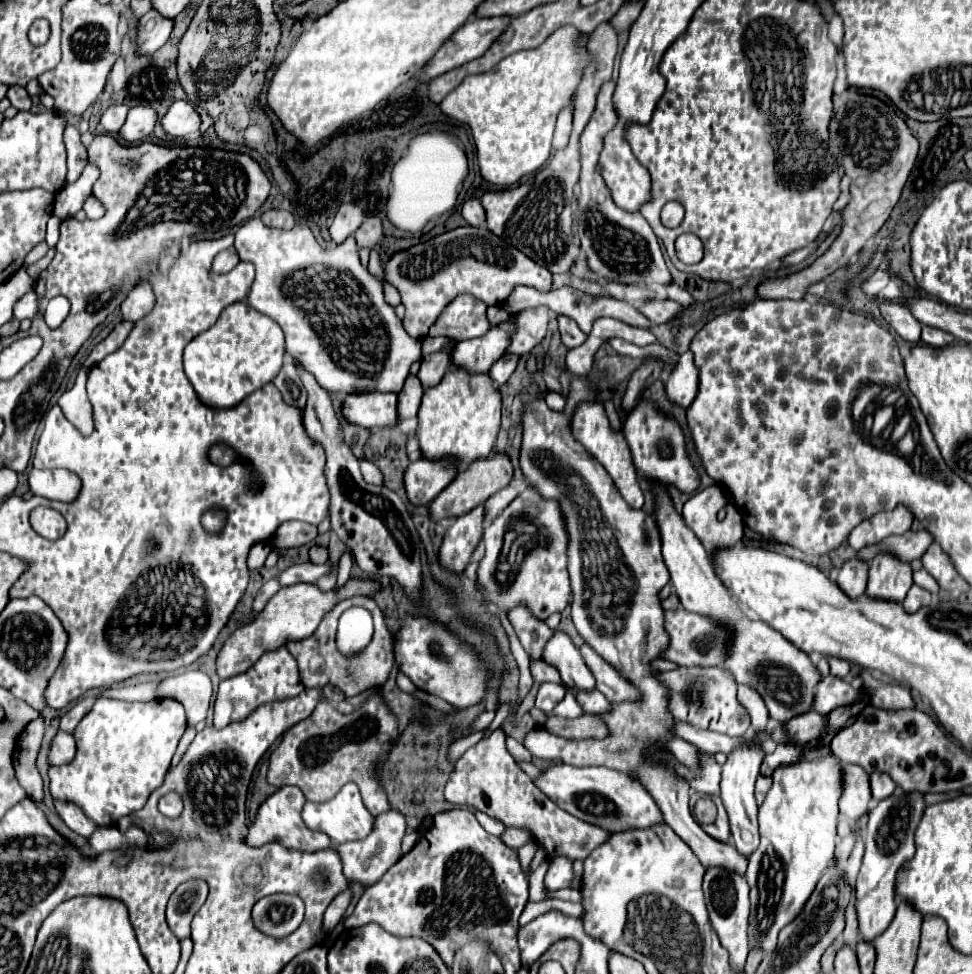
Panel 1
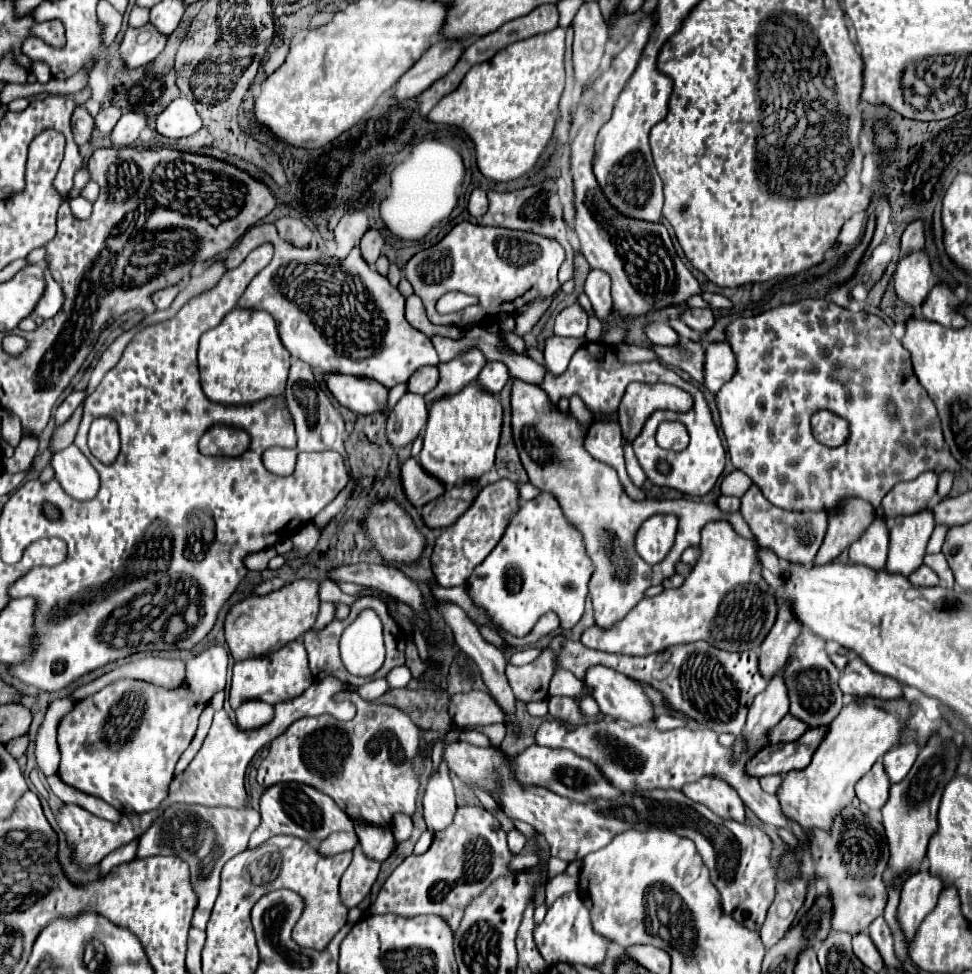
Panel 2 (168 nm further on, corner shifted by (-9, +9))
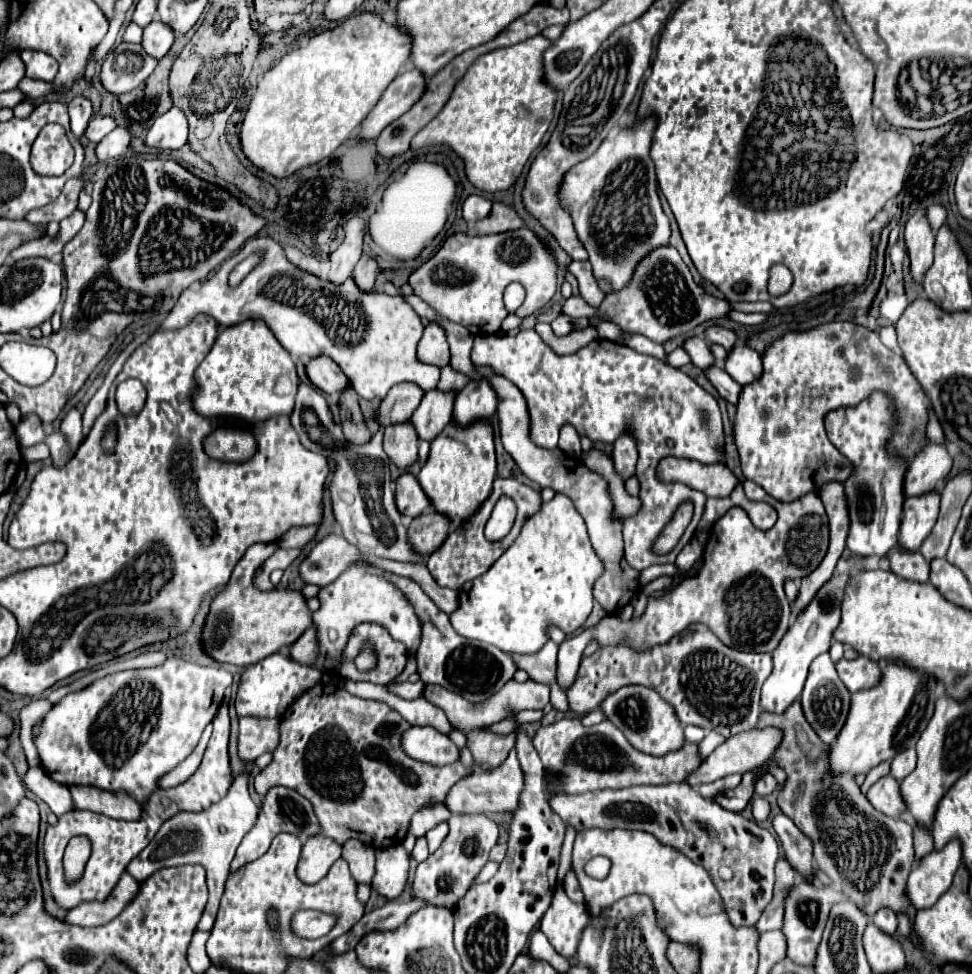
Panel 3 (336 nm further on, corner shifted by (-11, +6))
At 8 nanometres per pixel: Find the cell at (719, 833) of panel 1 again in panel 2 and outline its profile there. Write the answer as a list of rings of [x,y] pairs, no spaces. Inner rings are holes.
[[[705,776],[693,784],[685,784],[683,792],[693,802],[713,808],[713,812],[719,816],[729,816],[733,820],[745,822],[745,806],[735,788],[717,776]]]

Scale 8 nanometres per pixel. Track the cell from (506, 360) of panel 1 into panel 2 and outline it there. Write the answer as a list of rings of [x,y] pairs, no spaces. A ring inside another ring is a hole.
[[[491,362],[491,364],[485,364],[485,368],[481,370],[481,374],[477,376],[475,382],[479,384],[481,390],[499,394],[503,390],[503,386],[509,382],[509,372],[501,362]]]

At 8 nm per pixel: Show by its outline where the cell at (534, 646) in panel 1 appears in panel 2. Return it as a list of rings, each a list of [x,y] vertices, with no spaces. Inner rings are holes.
[[[557,636],[549,644],[551,648],[557,648],[561,656],[561,668],[571,670],[579,680],[585,682],[585,672],[591,666],[607,666],[617,672],[623,672],[625,676],[645,682],[659,690],[665,698],[665,706],[675,712],[681,710],[681,714],[689,716],[691,720],[697,720],[697,724],[709,724],[715,732],[729,732],[739,736],[745,726],[747,710],[753,702],[753,698],[765,690],[767,680],[759,672],[759,652],[747,650],[747,652],[725,652],[715,646],[711,646],[705,640],[677,644],[673,648],[667,648],[657,654],[649,656],[625,656],[625,654],[607,654],[597,652],[591,648],[585,648],[581,642],[567,640],[565,636]]]

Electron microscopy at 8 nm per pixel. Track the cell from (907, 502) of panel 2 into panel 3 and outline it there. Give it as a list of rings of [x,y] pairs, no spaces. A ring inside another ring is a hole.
[[[929,443],[907,467],[903,479],[905,497],[921,497],[931,493],[937,483],[949,473],[951,457],[945,445]]]

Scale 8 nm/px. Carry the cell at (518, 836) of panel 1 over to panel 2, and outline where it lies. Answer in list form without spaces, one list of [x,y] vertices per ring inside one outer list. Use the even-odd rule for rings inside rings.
[[[511,830],[507,834],[507,846],[509,846],[509,850],[513,854],[519,854],[523,850],[523,846],[525,846],[525,836],[519,830]]]

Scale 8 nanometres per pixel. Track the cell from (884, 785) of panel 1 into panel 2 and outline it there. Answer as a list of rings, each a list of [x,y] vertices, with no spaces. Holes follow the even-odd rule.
[[[907,742],[905,746],[893,748],[883,756],[883,764],[885,764],[885,772],[891,780],[891,784],[899,782],[903,776],[907,776],[907,772],[911,770],[915,758],[919,754],[919,748],[915,742]]]

